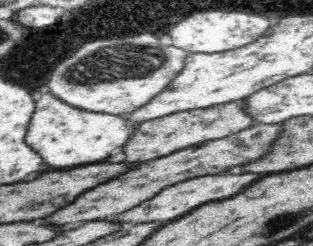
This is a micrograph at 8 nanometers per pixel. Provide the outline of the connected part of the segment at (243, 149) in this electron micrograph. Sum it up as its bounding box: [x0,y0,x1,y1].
[46,123,282,224]

